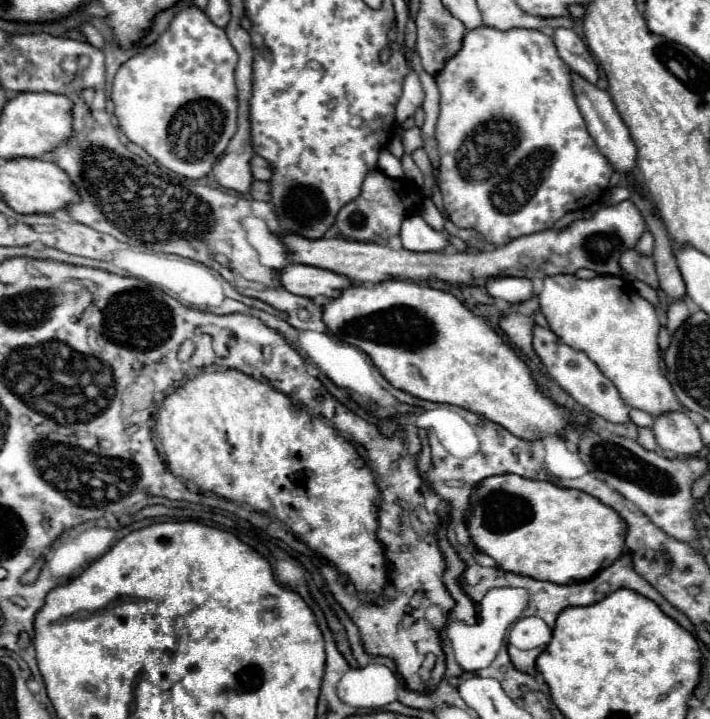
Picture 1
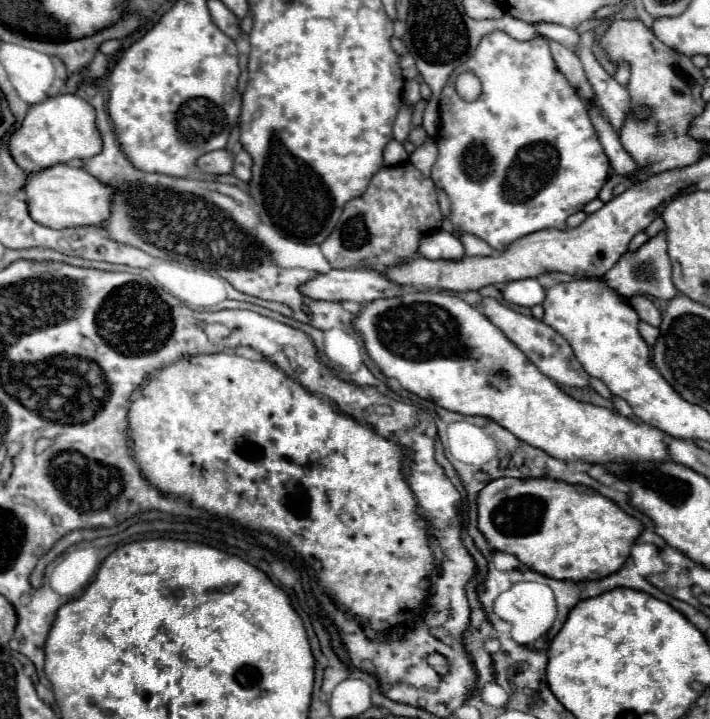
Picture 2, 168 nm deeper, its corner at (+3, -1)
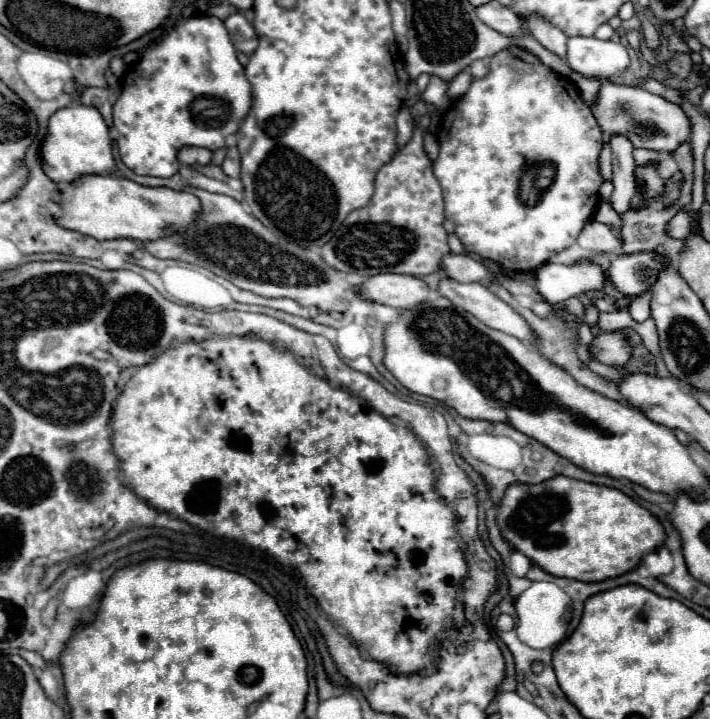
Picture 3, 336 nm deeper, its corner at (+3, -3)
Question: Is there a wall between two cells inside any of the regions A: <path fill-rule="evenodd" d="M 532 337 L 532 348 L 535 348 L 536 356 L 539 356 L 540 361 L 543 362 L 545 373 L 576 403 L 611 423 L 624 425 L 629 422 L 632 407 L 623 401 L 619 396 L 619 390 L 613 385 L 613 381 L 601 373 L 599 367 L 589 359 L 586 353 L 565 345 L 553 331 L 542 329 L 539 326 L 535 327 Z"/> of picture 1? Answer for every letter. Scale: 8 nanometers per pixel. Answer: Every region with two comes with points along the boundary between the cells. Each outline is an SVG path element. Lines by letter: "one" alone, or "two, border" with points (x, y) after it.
A: one

